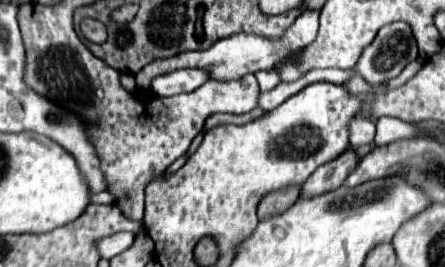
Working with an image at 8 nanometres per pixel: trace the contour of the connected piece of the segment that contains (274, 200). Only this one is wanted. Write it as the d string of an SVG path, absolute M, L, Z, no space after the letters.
M299 187L283 189L283 191L279 191L279 193L269 193L269 195L259 203L259 209L257 209L259 219L267 219L267 217L271 217L271 215L283 213L287 205L295 203L297 195L299 195Z

